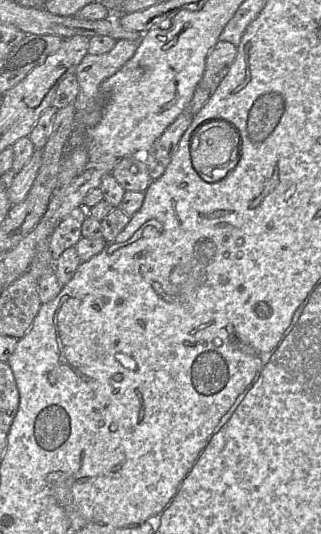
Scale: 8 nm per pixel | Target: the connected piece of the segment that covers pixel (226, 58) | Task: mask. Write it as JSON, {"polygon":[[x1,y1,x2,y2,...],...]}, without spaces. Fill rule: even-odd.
{"polygon":[[218,41,207,55,205,70,198,87,212,93,228,73,237,54,237,47,227,41]]}

